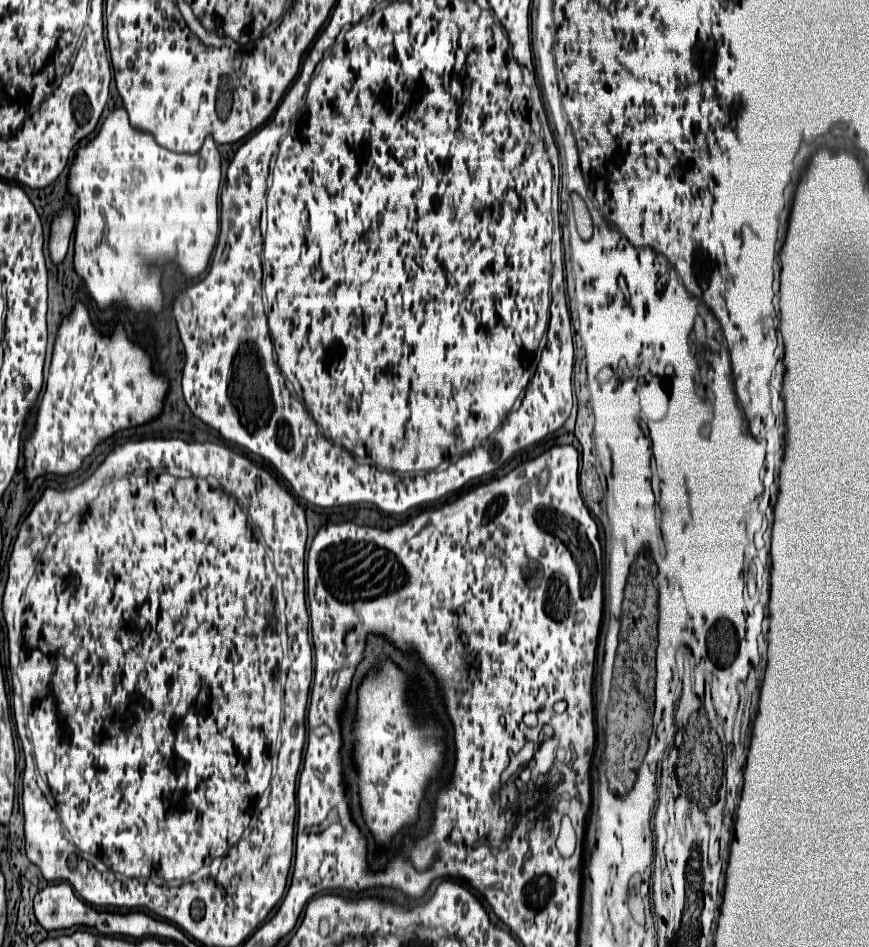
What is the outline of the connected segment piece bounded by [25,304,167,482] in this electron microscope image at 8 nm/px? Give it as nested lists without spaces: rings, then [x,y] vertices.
[[[77,304],[73,310],[73,318],[63,320],[63,324],[59,326],[47,390],[37,412],[37,426],[31,438],[25,442],[27,482],[33,482],[37,476],[45,472],[55,472],[55,474],[75,472],[81,466],[81,460],[93,452],[95,444],[109,438],[113,432],[149,422],[155,416],[159,416],[165,392],[167,392],[167,380],[153,374],[149,354],[141,346],[131,344],[121,326],[117,326],[111,336],[101,336],[93,328],[87,308],[83,304]]]

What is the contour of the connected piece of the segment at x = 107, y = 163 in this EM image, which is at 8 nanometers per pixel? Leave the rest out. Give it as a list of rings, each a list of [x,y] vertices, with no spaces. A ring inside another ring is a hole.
[[[115,108],[105,118],[105,122],[101,124],[99,132],[89,142],[85,142],[83,146],[79,146],[75,150],[75,156],[73,156],[73,162],[71,162],[71,168],[69,168],[69,176],[67,176],[67,194],[71,198],[75,198],[75,202],[77,202],[73,270],[83,280],[89,298],[95,300],[99,310],[107,310],[109,306],[121,304],[123,308],[127,308],[127,310],[131,310],[135,314],[163,314],[163,310],[165,310],[165,300],[163,300],[165,298],[165,292],[163,292],[163,276],[165,276],[165,272],[173,270],[177,276],[181,276],[185,280],[193,280],[193,278],[199,278],[207,270],[211,254],[213,254],[213,250],[217,246],[217,236],[219,236],[219,204],[217,204],[219,186],[221,186],[221,154],[217,150],[217,144],[215,144],[213,136],[207,136],[205,142],[203,142],[203,148],[199,152],[195,152],[195,154],[175,154],[175,152],[159,146],[155,142],[153,134],[133,128],[129,124],[125,108]]]

